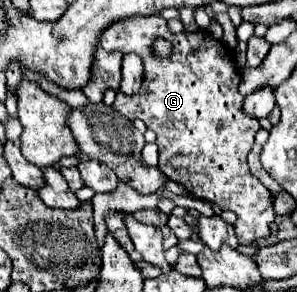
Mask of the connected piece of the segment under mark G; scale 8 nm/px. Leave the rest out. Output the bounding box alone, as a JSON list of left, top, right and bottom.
[99,16,275,244]

